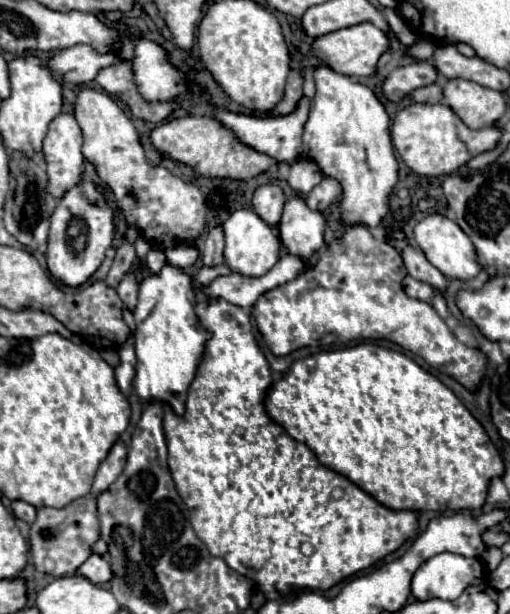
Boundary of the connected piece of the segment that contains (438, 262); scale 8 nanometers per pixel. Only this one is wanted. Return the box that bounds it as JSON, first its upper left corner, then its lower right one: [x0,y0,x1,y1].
[413,212,485,282]

